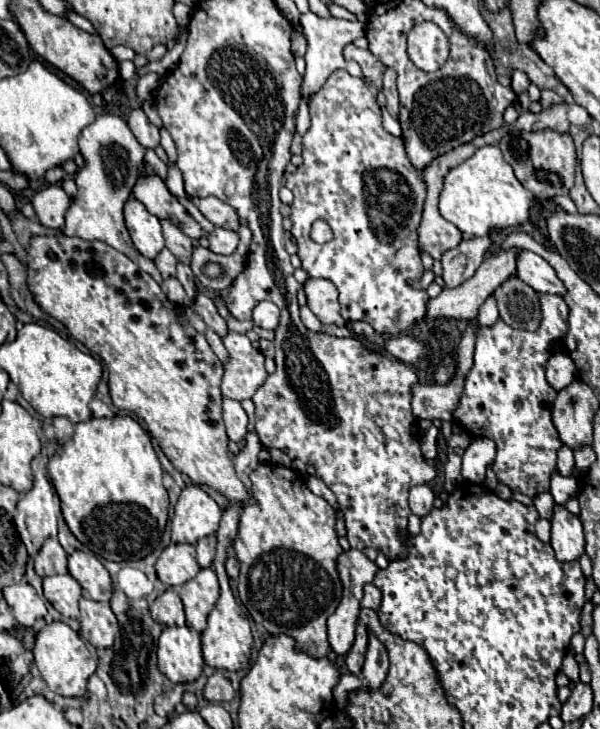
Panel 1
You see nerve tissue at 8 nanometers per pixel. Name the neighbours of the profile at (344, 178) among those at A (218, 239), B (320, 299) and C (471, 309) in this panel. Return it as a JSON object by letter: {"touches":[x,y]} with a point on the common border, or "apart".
{"A":"apart","B":{"touches":[337,293]},"C":{"touches":[425,309]}}

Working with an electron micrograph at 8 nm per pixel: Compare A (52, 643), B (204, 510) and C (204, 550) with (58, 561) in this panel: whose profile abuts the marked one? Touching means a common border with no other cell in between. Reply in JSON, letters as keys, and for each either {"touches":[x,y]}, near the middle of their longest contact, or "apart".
{"A":"apart","B":"apart","C":"apart"}

